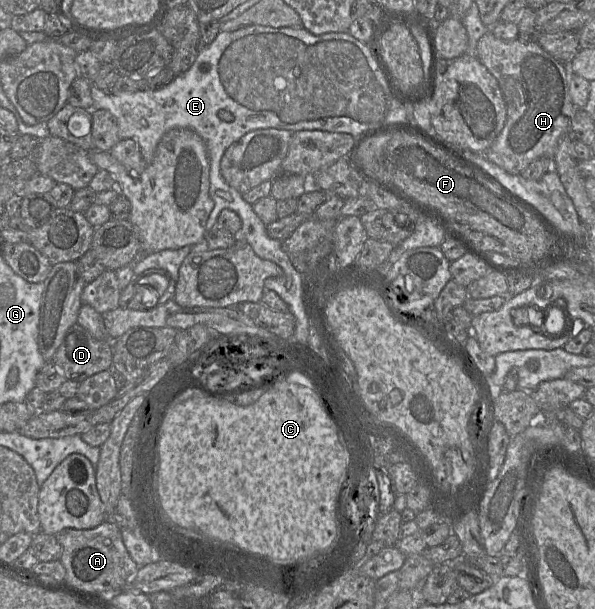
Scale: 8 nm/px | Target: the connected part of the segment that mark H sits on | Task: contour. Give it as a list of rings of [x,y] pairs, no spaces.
[[[489,30],[479,39],[478,44],[477,44],[477,57],[480,60],[480,62],[488,69],[488,71],[498,81],[499,87],[502,91],[504,100],[506,102],[506,111],[507,111],[506,122],[502,131],[497,136],[493,144],[485,152],[487,159],[493,162],[494,164],[498,165],[499,167],[501,167],[502,169],[504,169],[506,172],[510,174],[520,174],[524,169],[528,167],[530,163],[532,163],[534,160],[538,158],[541,158],[541,157],[553,158],[560,140],[567,134],[571,133],[572,118],[577,110],[570,96],[568,68],[567,68],[567,66],[569,65],[565,65],[559,62],[558,60],[556,60],[549,53],[547,53],[539,45],[537,41],[523,41],[519,38],[513,41],[503,41],[501,39],[496,38],[491,30]]]

